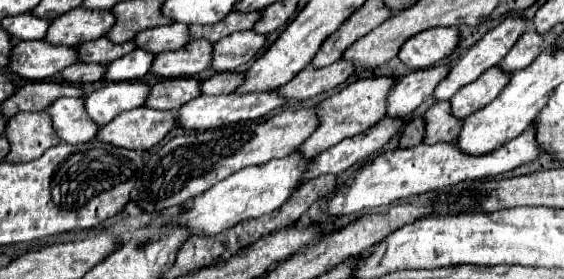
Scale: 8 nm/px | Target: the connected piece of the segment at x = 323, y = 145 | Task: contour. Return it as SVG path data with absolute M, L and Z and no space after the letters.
M363 78L357 82L351 82L345 90L337 92L335 96L323 100L317 106L317 118L319 118L319 126L317 130L305 140L305 144L301 144L297 148L297 152L305 158L315 158L317 154L321 154L323 150L331 148L333 144L357 136L361 132L365 132L367 128L371 128L373 124L377 124L381 118L385 118L385 96L389 94L389 88L393 88L395 80L393 78Z

